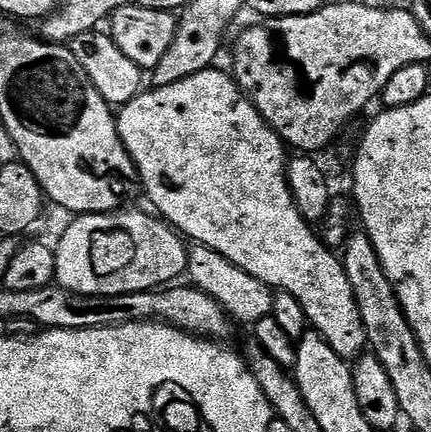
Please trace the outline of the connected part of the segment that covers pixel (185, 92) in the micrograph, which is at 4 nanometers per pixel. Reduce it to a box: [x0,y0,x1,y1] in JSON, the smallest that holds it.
[116,67,367,362]

